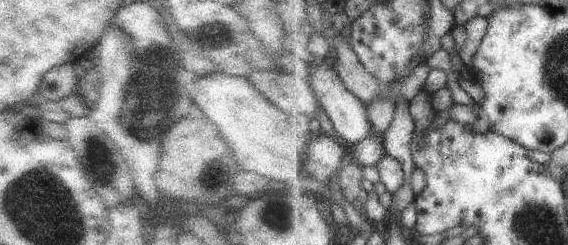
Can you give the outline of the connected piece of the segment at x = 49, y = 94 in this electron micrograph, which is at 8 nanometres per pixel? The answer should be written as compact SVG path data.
M65 63L52 68L44 77L37 98L57 102L78 89L79 76L75 75L74 63Z

